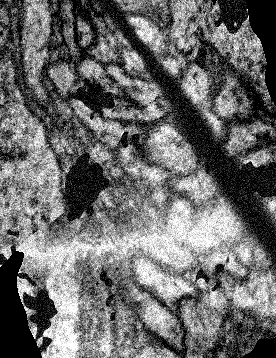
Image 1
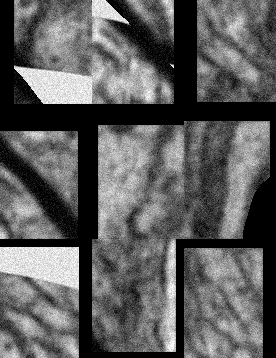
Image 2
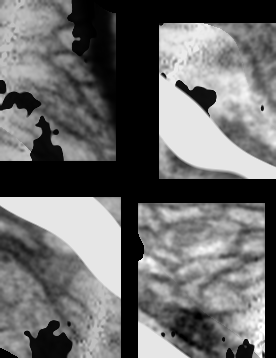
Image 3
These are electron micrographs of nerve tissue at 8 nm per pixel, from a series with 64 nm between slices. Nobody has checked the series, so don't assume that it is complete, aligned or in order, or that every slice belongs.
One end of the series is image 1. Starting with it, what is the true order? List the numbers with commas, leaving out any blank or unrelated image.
1, 2, 3

